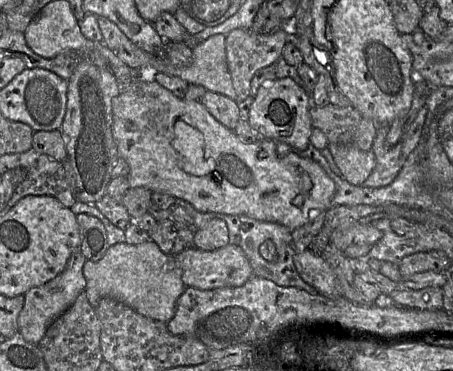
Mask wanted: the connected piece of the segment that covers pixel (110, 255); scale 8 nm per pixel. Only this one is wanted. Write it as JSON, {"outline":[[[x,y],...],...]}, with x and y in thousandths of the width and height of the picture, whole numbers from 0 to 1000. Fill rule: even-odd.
{"outline":[[[333,644],[300,660],[272,652],[243,663],[219,704],[190,701],[183,739],[188,787],[208,833],[223,803],[243,801],[313,852],[362,871],[384,854],[391,809],[411,779],[402,757],[402,725],[384,690],[364,685]]]}

